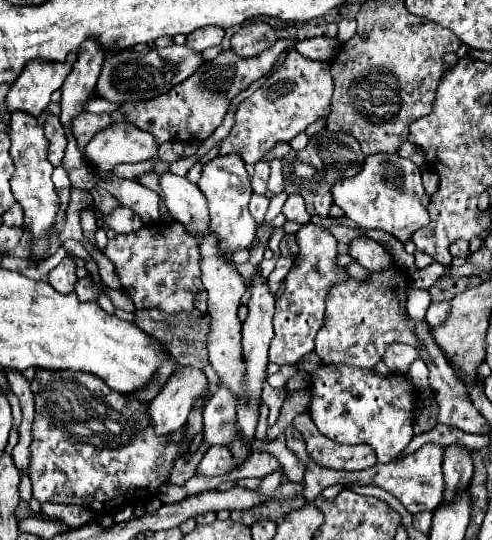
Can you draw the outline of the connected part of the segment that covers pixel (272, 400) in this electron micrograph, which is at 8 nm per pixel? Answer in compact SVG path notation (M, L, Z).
M267 381L263 383L263 403L269 407L269 416L267 419L269 427L277 421L277 417L279 417L279 409L281 409L281 403L283 403L285 397L287 397L285 387L281 387L281 389L273 389Z

